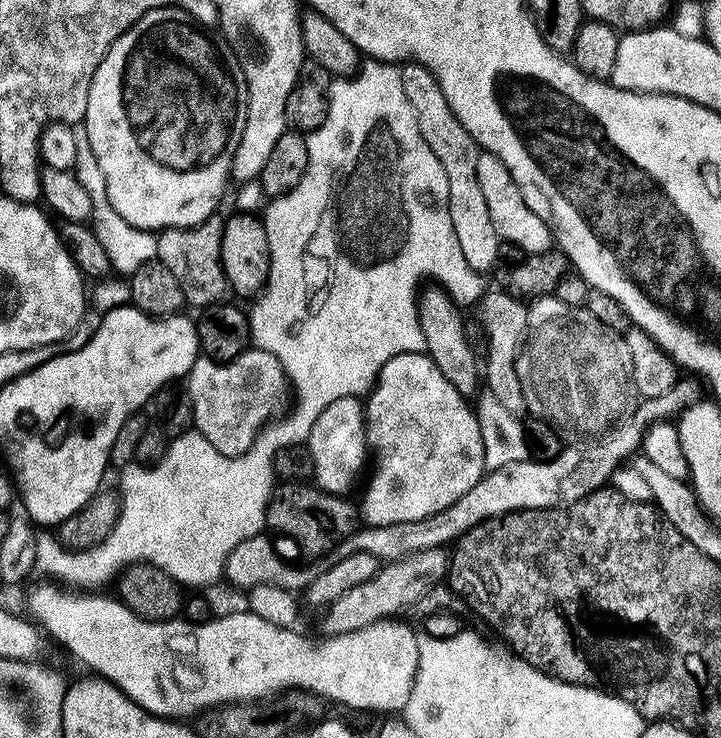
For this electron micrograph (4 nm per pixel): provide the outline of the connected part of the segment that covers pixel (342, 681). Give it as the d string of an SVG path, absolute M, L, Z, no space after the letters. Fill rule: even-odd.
M52 582L40 583L44 584L38 585L28 596L27 615L74 659L93 668L97 677L119 688L127 699L129 696L138 707L145 708L143 711L147 715L157 718L184 718L180 716L192 716L203 708L212 710L237 702L259 702L289 690L311 692L333 705L345 704L364 712L396 714L406 706L416 681L418 636L407 628L407 623L392 624L396 622L380 620L362 630L329 636L321 639L321 644L311 644L295 630L271 625L249 610L237 610L229 616L217 616L193 624L180 618L153 622L132 615L119 599L69 590Z

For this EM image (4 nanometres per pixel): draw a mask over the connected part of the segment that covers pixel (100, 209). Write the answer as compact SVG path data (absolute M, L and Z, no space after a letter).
M83 126L75 129L74 143L78 145L78 158L74 171L78 182L82 184L82 190L90 194L95 234L100 239L103 249L106 250L111 271L124 278L131 277L132 272L138 270L138 266L146 266L146 262L156 259L156 236L149 229L139 228L126 222L126 218L122 218L122 214L118 214L118 210L110 206L110 198L106 194L106 178L102 178L98 158L94 158L94 150L90 150L88 135Z

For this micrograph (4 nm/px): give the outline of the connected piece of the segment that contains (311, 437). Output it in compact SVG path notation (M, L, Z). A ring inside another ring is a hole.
M359 395L343 396L326 406L308 424L307 459L310 461L310 476L315 487L322 492L347 493L347 488L356 484L370 460L370 449L365 439L365 405ZM312 459L312 460L311 460ZM316 479L316 480L315 480Z

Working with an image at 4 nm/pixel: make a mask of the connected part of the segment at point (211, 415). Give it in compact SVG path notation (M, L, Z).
M255 346L227 362L197 358L188 371L186 383L186 399L195 431L211 451L224 456L240 456L254 443L262 425L275 417L272 415L284 396L284 388L286 392L286 377L278 361Z

